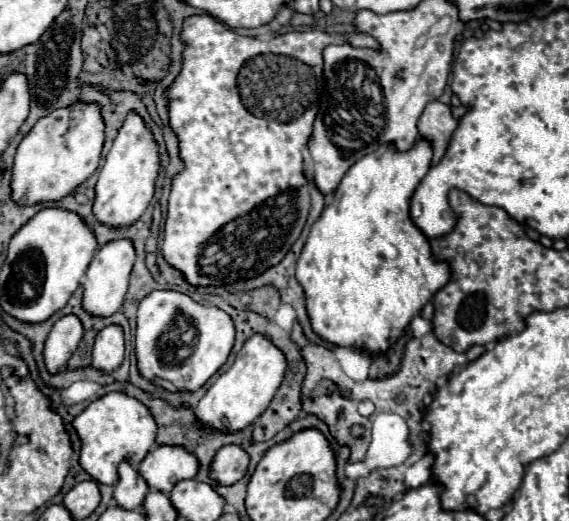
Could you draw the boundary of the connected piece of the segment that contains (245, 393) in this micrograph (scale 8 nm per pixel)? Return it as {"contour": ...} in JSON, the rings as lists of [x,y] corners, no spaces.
{"contour":[[[252,335],[252,339],[248,339],[248,343],[244,343],[244,347],[240,349],[232,367],[214,381],[214,385],[196,405],[194,415],[198,423],[204,429],[228,433],[236,433],[252,425],[272,401],[276,387],[280,387],[282,383],[284,371],[286,371],[284,355],[280,355],[280,351],[276,351],[276,347],[272,347],[272,343],[264,339],[264,335]]]}

